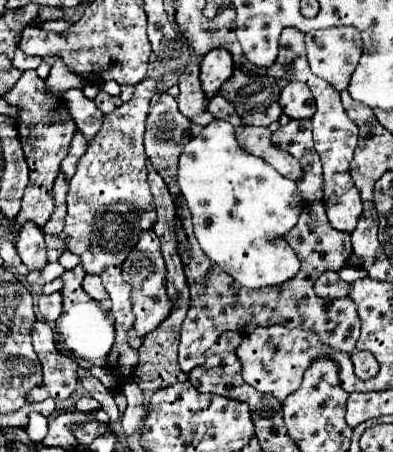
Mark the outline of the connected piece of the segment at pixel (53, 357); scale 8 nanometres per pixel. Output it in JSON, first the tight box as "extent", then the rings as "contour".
{"extent":[28,322,78,402],"contour":[[[38,322],[32,330],[32,344],[42,364],[42,384],[30,390],[28,402],[40,402],[44,398],[68,398],[78,384],[78,362],[58,352],[54,344],[54,332],[46,322]]]}

